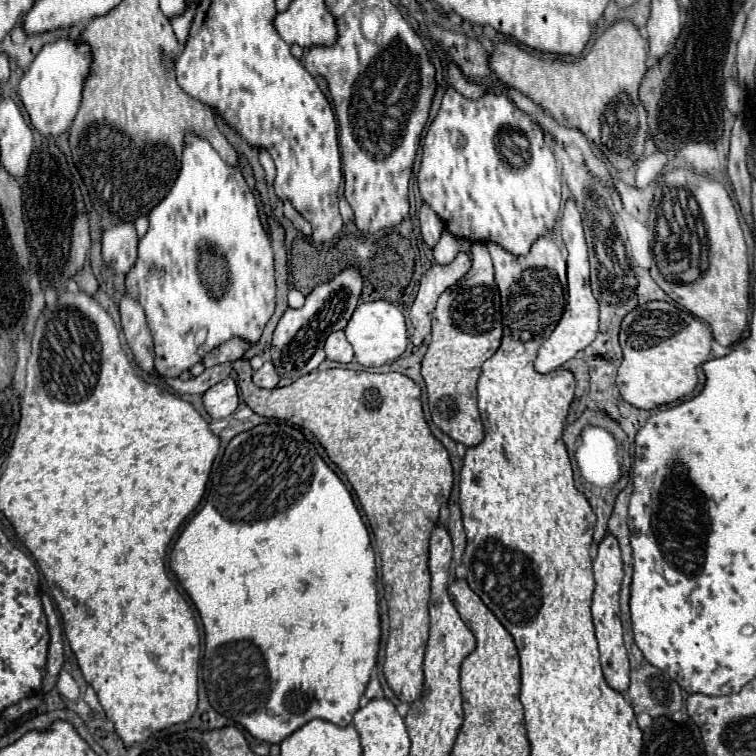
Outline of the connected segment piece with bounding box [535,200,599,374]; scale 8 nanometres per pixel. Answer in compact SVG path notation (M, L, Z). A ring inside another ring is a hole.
M573 200L565 202L563 208L563 218L561 218L561 236L563 242L567 246L567 280L569 280L567 302L557 324L557 328L553 330L553 334L549 336L549 340L539 348L537 360L535 360L535 368L541 374L547 374L559 366L563 366L567 360L571 360L579 350L587 348L595 336L597 336L597 326L599 326L599 304L591 292L591 284L589 284L589 258L587 258L587 244L585 244L585 232L583 232L583 220L581 214L575 206Z

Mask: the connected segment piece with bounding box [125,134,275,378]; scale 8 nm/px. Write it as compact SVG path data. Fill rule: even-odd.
M193 134L187 136L179 178L175 180L167 198L163 198L163 202L159 202L159 206L151 210L149 230L139 240L137 262L127 272L125 286L127 296L135 298L147 314L149 330L155 340L155 368L165 378L179 376L183 370L189 370L193 364L201 362L205 354L209 354L213 348L221 346L223 342L235 336L247 338L251 344L257 344L265 324L273 316L275 310L273 250L267 230L263 228L259 218L255 194L247 186L239 168L225 164L207 140L197 138ZM203 250L211 250L225 262L227 286L219 296L213 296L199 276L197 266L199 266L199 254Z

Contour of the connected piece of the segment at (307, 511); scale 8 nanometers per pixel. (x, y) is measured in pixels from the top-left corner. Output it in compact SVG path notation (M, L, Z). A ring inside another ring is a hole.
M265 422L231 438L211 478L207 500L203 508L187 522L181 536L177 538L169 556L169 564L199 610L205 628L203 682L207 688L209 702L219 714L233 718L251 736L269 744L279 744L313 718L323 718L337 726L351 724L353 714L359 708L359 700L367 688L371 670L377 664L381 642L381 618L375 586L375 552L369 540L369 532L349 490L341 482L341 478L323 462L317 448L303 436L303 432L297 426L285 422Z

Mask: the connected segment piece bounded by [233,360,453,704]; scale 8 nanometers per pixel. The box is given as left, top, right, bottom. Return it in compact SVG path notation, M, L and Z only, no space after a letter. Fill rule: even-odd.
M235 360L233 368L237 372L237 384L241 388L245 404L267 418L291 420L307 430L311 430L317 440L327 450L329 458L347 474L365 514L373 528L379 544L382 560L382 580L388 605L389 638L385 654L385 678L395 696L401 702L415 702L423 692L423 656L429 638L429 604L431 574L429 574L429 538L431 530L439 520L439 508L449 500L453 486L453 472L447 448L431 434L423 408L421 408L421 388L405 374L387 372L355 372L347 368L313 370L307 376L297 378L285 388L265 390L253 384L251 366L247 360Z

